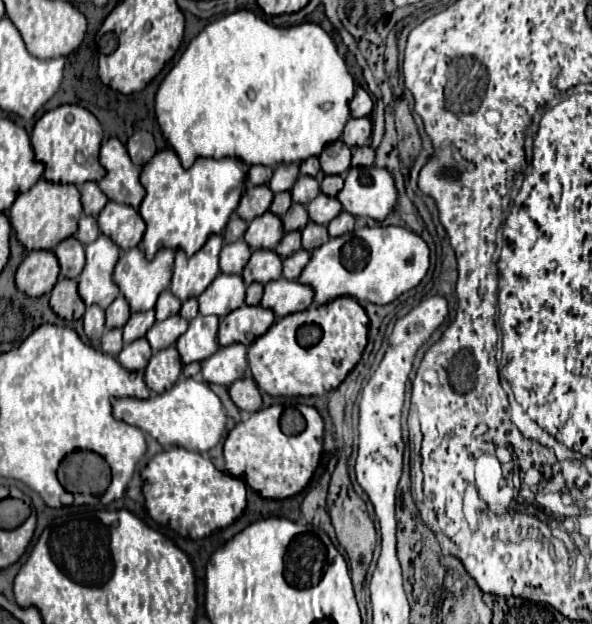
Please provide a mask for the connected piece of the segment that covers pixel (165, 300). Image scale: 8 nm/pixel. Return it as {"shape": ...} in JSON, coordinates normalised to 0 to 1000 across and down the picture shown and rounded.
{"shape":[[[277,465],[264,484],[264,513],[270,516],[270,513],[280,513],[280,510],[301,503],[304,490],[307,490],[307,484],[287,465]]]}

